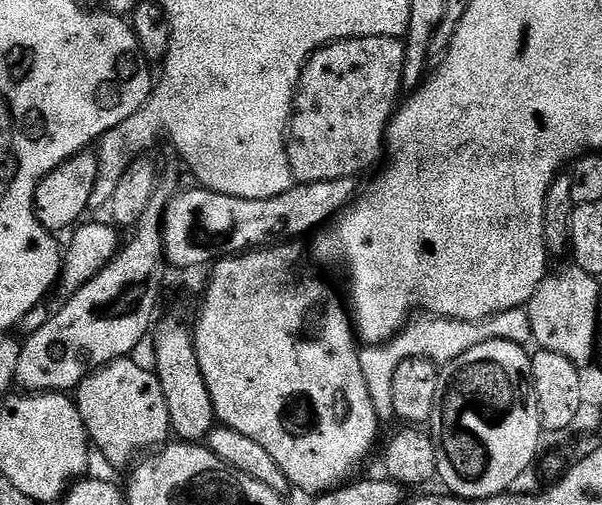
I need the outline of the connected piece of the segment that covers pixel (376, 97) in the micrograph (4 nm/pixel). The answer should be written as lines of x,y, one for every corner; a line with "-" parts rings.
369,36
325,44
310,56
294,93
294,114
286,137
286,153
295,181
300,184
361,177
365,168
379,163
384,152
386,127
403,95
405,43
397,36

